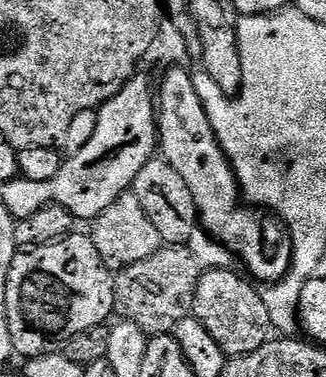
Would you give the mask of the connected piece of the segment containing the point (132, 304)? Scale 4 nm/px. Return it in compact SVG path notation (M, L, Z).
M164 246L152 257L119 271L114 280L114 314L121 321L136 324L148 338L173 333L180 320L193 313L196 284L202 273L189 250Z

